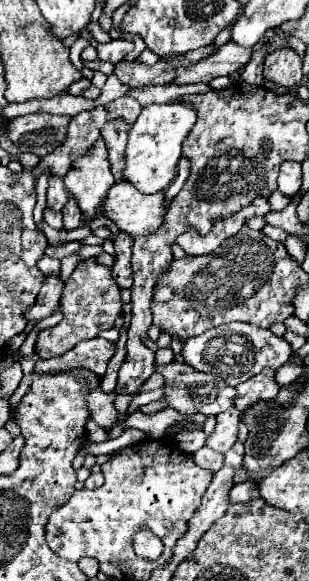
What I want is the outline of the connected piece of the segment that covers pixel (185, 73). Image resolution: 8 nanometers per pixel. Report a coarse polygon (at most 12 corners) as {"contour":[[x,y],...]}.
{"contour":[[229,41],[211,57],[177,69],[175,85],[209,83],[241,71],[253,49]]}

